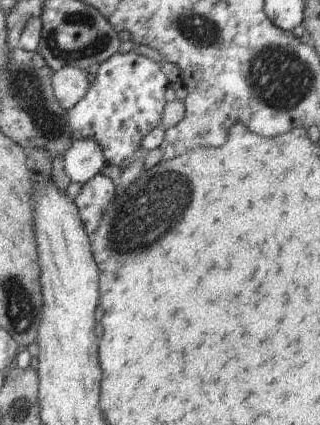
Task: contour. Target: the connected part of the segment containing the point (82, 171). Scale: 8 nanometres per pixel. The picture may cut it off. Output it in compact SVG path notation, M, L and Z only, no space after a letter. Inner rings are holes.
M91 138L72 141L64 154L65 174L71 178L71 182L77 182L77 184L84 185L89 182L101 172L105 164L101 146Z

